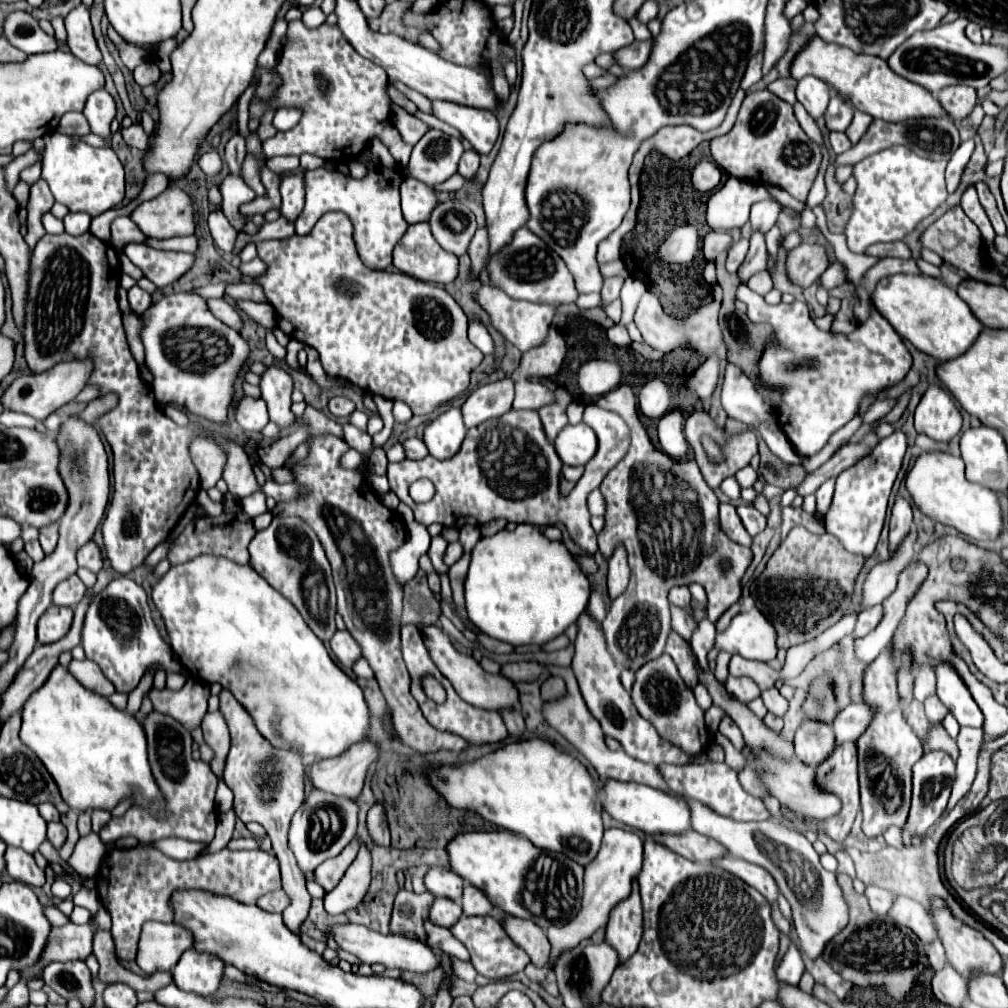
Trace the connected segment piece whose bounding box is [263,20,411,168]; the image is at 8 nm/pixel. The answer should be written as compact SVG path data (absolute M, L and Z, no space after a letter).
M293 20L289 22L287 38L289 42L279 60L281 76L285 76L287 84L281 96L277 96L277 108L299 106L303 108L303 116L295 128L277 132L263 142L265 156L299 156L307 152L337 164L357 158L371 140L379 138L389 148L397 166L407 166L411 148L403 144L391 122L387 72L357 56L337 26L325 28L323 24L317 30L307 30L301 20Z

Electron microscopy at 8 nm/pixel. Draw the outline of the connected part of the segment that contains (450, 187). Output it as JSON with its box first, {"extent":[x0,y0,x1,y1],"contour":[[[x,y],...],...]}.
{"extent":[433,176,465,192],"contour":[[[451,176],[449,180],[445,180],[443,184],[435,184],[433,186],[433,192],[455,192],[455,184],[465,184],[465,180],[461,180],[461,176]]]}

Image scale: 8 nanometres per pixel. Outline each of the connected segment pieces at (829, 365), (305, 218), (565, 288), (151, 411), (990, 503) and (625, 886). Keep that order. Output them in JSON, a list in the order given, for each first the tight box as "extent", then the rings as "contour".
[{"extent":[739,258,921,456],"contour":[[[881,258],[861,276],[861,288],[869,294],[871,314],[865,322],[859,322],[847,336],[831,336],[821,332],[809,314],[805,302],[777,304],[771,306],[757,292],[749,290],[745,284],[739,286],[739,300],[747,304],[747,316],[753,322],[765,322],[775,328],[779,344],[765,348],[759,362],[759,380],[767,388],[777,388],[783,392],[783,402],[777,410],[779,426],[787,434],[789,442],[805,456],[817,454],[829,440],[829,436],[843,428],[849,420],[857,416],[863,398],[879,396],[883,390],[899,384],[911,370],[913,358],[907,350],[903,338],[893,330],[893,326],[879,314],[873,304],[873,288],[877,282],[891,274],[921,274],[917,262],[903,258]]]},{"extent":[295,166,409,270],"contour":[[[369,166],[369,174],[363,180],[355,180],[343,176],[339,172],[327,172],[323,168],[305,172],[305,208],[297,218],[295,232],[299,236],[307,236],[321,214],[331,210],[345,212],[355,226],[355,246],[359,258],[371,270],[387,270],[391,268],[391,254],[395,244],[403,238],[409,224],[405,222],[399,206],[399,170],[385,170],[383,166]]]},{"extent":[489,228,577,304],"contour":[[[519,228],[515,232],[513,242],[503,248],[489,264],[489,272],[493,282],[517,300],[529,302],[555,302],[555,304],[571,304],[577,298],[575,278],[569,272],[567,264],[561,260],[557,252],[553,252],[539,236],[535,236],[529,228]]]},{"extent":[23,232,259,574],"contour":[[[67,232],[57,236],[45,234],[31,254],[23,342],[31,372],[41,374],[59,362],[91,360],[93,372],[89,382],[99,388],[101,396],[117,394],[119,398],[117,406],[99,418],[99,428],[113,450],[113,496],[101,522],[101,536],[113,570],[129,574],[129,570],[141,566],[145,556],[167,538],[197,496],[199,474],[189,454],[195,438],[207,436],[225,452],[223,480],[229,492],[245,498],[259,486],[247,452],[227,434],[205,430],[197,422],[181,428],[161,410],[153,388],[143,382],[139,366],[129,352],[117,306],[119,276],[121,270],[115,248],[91,232],[81,236]]]},{"extent":[907,452,1003,540],"contour":[[[945,452],[921,454],[907,476],[907,490],[923,514],[941,524],[957,528],[961,534],[973,540],[997,540],[1003,532],[999,496],[989,488],[969,482],[965,478],[965,464],[961,458]]]},{"extent":[547,828,643,968],"contour":[[[619,828],[605,830],[601,852],[597,854],[597,860],[585,868],[585,896],[583,896],[583,908],[581,916],[577,920],[571,920],[563,928],[549,928],[547,936],[551,942],[551,968],[553,968],[553,956],[561,952],[561,948],[573,948],[573,944],[579,944],[581,940],[589,938],[597,928],[605,926],[609,920],[609,912],[625,898],[629,898],[633,880],[639,876],[643,866],[643,840],[633,834]]]}]

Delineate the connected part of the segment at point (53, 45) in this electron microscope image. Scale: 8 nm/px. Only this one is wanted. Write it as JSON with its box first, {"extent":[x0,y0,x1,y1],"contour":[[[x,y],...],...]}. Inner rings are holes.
{"extent":[3,10,57,54],"contour":[[[15,10],[7,14],[3,22],[3,36],[27,54],[53,52],[57,50],[57,40],[41,30],[39,22],[23,10]]]}

